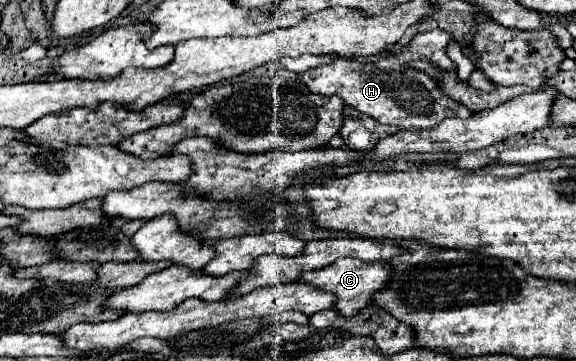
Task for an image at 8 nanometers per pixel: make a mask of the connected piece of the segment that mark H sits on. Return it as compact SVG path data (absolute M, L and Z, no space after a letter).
M429 30L419 32L411 38L409 44L385 50L387 56L381 56L377 62L359 62L359 60L345 60L339 58L331 64L323 64L317 68L309 68L299 74L299 80L307 84L313 94L321 96L339 96L347 106L357 108L359 112L375 118L381 124L399 126L401 130L409 128L431 128L437 126L445 118L469 118L473 112L453 102L447 94L443 94L437 86L435 78L429 78L423 70L417 70L413 64L415 60L427 60L437 70L457 72L457 64L447 56L447 46L455 42L451 34L445 30Z

